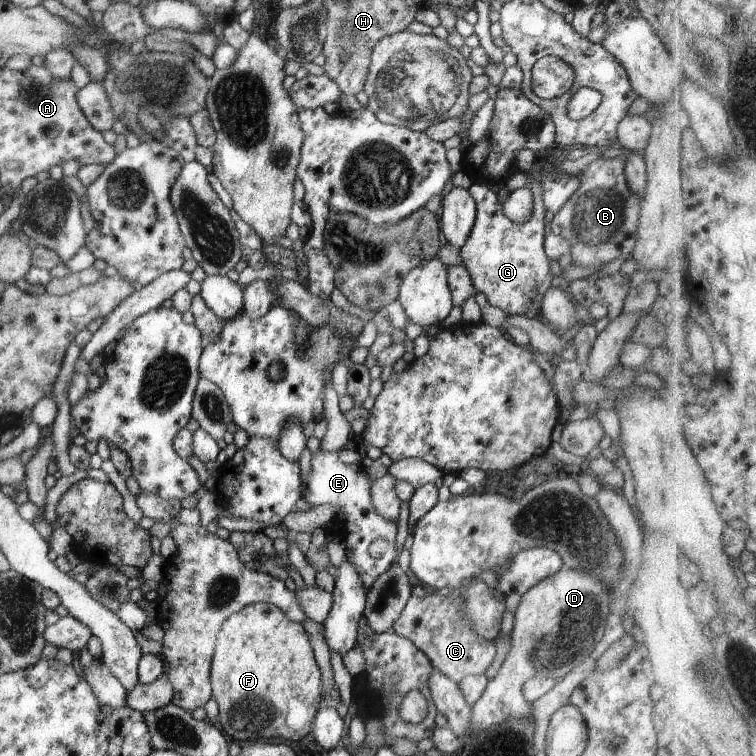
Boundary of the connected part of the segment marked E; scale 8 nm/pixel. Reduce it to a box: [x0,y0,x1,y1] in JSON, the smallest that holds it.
[302,447,397,590]

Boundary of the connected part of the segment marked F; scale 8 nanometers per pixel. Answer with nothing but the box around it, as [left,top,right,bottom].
[211,603,322,745]

